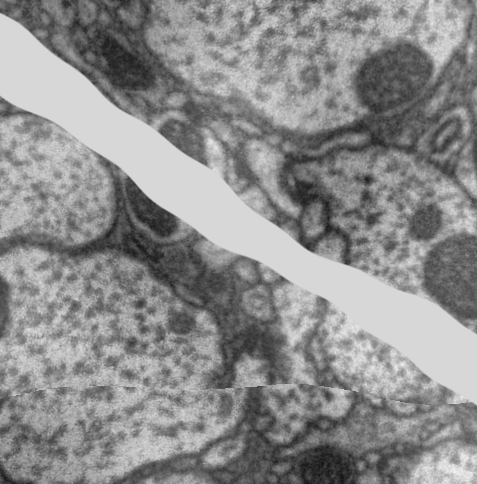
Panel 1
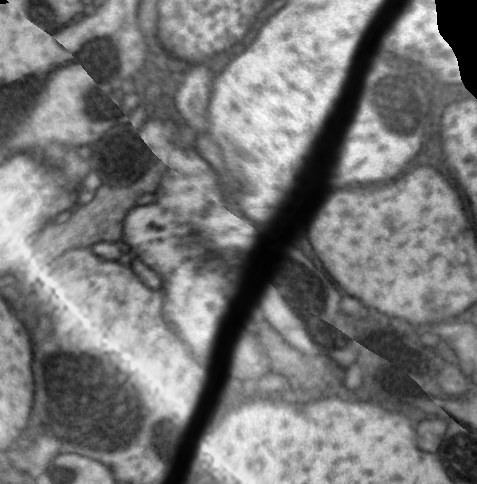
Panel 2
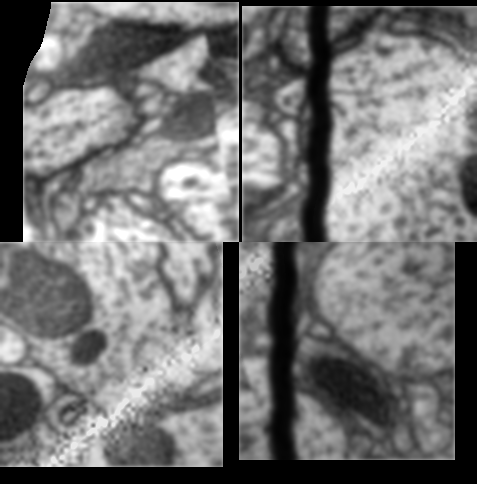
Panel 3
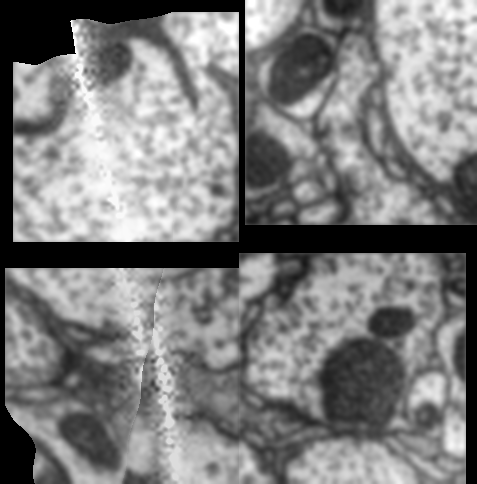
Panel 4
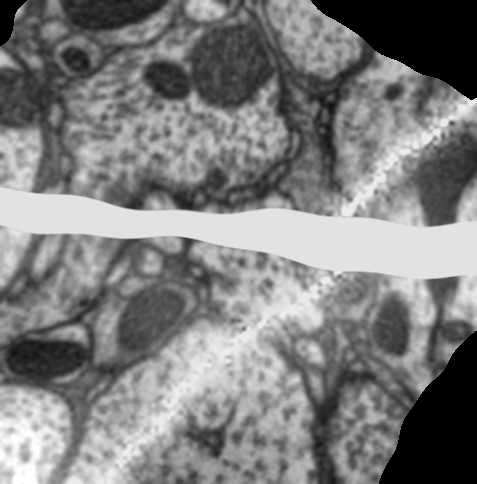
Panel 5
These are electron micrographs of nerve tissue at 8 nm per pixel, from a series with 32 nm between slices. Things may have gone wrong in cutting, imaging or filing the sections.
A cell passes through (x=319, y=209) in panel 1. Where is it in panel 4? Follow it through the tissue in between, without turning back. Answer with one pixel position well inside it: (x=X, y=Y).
(x=321, y=214)

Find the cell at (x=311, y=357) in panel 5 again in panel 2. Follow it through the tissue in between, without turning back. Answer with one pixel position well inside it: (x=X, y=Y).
(x=190, y=102)

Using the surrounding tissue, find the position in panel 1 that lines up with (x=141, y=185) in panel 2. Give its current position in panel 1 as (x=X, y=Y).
(x=324, y=439)

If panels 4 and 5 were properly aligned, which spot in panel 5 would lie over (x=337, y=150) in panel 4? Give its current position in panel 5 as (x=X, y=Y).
(x=88, y=277)

